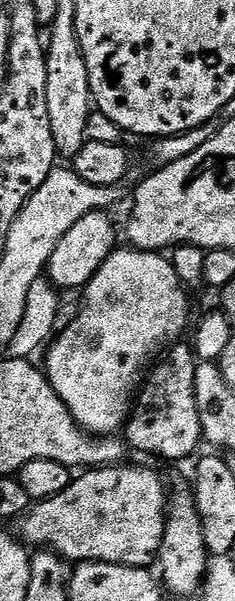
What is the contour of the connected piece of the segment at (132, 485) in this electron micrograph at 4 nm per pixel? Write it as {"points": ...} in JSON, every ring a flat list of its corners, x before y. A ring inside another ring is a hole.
{"points":[[128,463,81,471,72,484,62,490,62,494,33,503,19,521,19,539,36,550,47,546,69,562,127,564,130,568,151,565,151,560,153,563,160,554,170,492,164,489,164,480,154,469,139,468,136,464]]}

